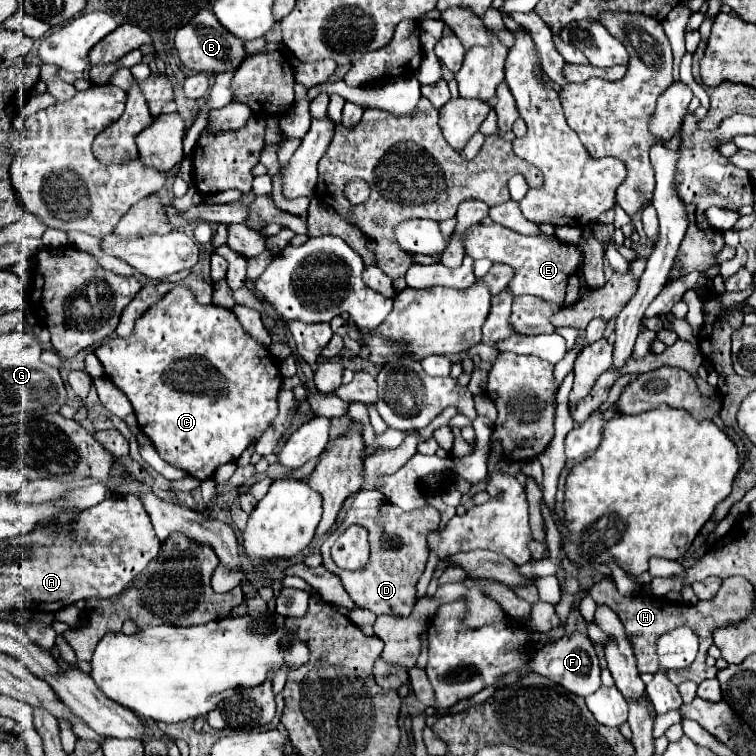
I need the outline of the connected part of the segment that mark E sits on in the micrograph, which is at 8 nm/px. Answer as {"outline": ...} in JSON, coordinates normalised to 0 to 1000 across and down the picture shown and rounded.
{"outline":[[[659,295],[624,298],[614,308],[614,332],[624,343],[648,343],[651,348],[667,348],[680,356],[680,366],[672,377],[680,390],[709,390],[735,406],[754,406],[786,382],[772,369],[772,340],[762,324],[741,319],[735,311],[688,311]]]}

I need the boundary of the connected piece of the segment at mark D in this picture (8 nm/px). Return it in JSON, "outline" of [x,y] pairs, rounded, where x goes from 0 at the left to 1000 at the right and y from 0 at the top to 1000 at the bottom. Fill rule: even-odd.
{"outline":[[[516,668],[516,673],[508,673],[511,679],[495,679],[484,673],[463,673],[458,687],[447,694],[444,708],[434,708],[426,718],[426,739],[429,750],[447,761],[460,782],[460,787],[481,806],[495,808],[497,813],[532,813],[540,816],[545,811],[545,803],[550,798],[550,771],[556,761],[561,758],[563,742],[566,742],[566,708],[574,705],[582,694],[582,679],[574,671],[534,679],[524,668]],[[463,694],[479,694],[489,702],[489,742],[484,750],[474,755],[458,755],[442,747],[437,726],[442,721],[442,713],[450,708],[450,700],[460,700]]]}

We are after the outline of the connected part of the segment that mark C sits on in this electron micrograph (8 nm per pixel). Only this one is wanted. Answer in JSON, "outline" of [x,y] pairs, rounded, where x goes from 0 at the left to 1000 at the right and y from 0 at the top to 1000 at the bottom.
{"outline":[[[230,380],[201,403],[180,425],[172,446],[146,448],[124,467],[138,485],[138,499],[175,530],[183,562],[212,604],[265,636],[280,631],[291,615],[310,612],[331,589],[331,581],[344,581],[368,546],[365,525],[373,509],[368,478],[320,435],[304,409],[265,403],[243,380]]]}

